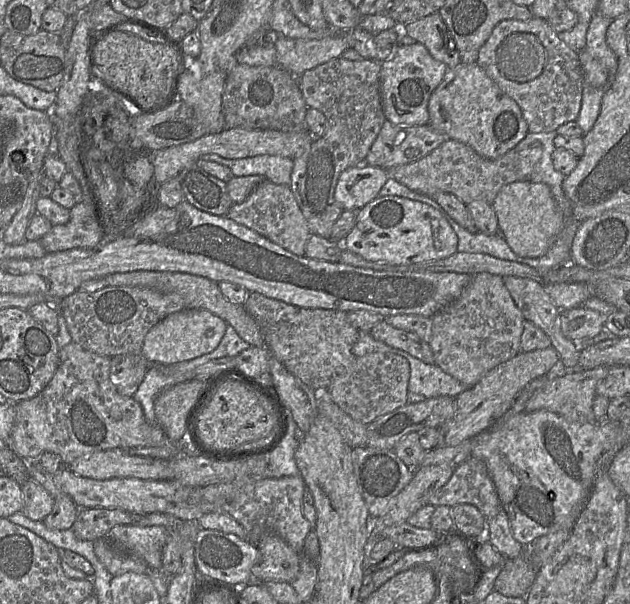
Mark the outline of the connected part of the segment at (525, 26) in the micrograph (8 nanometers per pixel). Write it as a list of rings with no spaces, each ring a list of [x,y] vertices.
[[[533,16],[530,20],[500,21],[479,49],[476,64],[518,104],[530,133],[555,131],[567,122],[576,121],[581,108],[583,91],[583,71],[579,63],[578,52],[573,51],[558,38],[557,32],[547,20]]]

